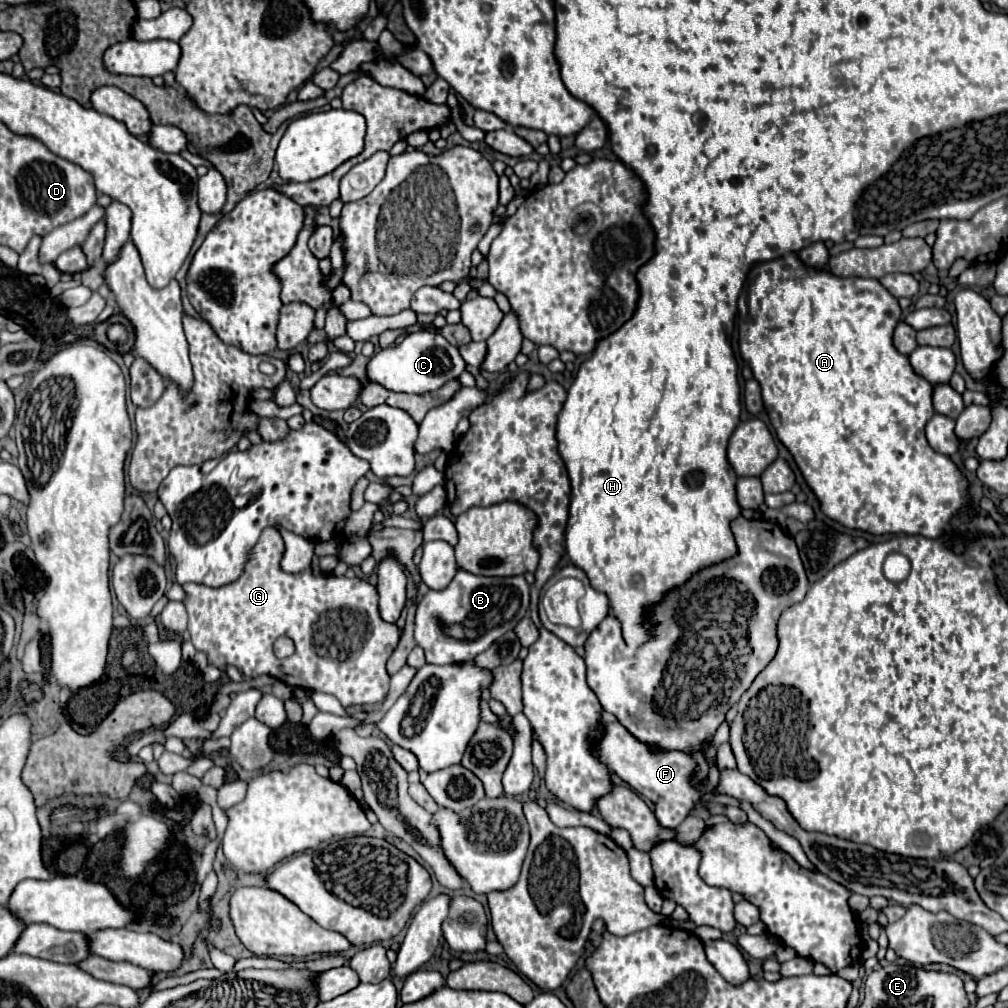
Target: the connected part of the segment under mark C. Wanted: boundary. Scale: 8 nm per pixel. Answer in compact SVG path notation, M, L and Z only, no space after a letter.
M418 330L408 334L402 344L388 346L376 352L368 364L368 380L382 384L394 392L408 392L408 394L426 394L438 390L448 380L458 378L466 370L466 362L462 360L456 346L452 346L444 336L438 332L432 334L428 330Z

